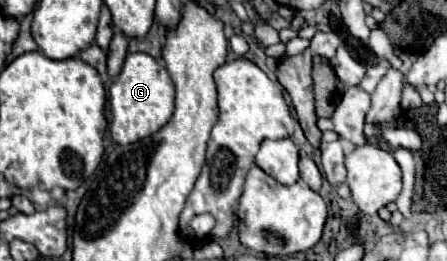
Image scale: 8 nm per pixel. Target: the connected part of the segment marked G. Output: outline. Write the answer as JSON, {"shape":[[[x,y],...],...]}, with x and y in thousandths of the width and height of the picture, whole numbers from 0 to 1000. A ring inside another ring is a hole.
{"shape":[[[300,199],[282,215],[273,276],[246,330],[246,513],[264,552],[295,552],[353,506],[389,429],[389,322],[336,207]]]}

